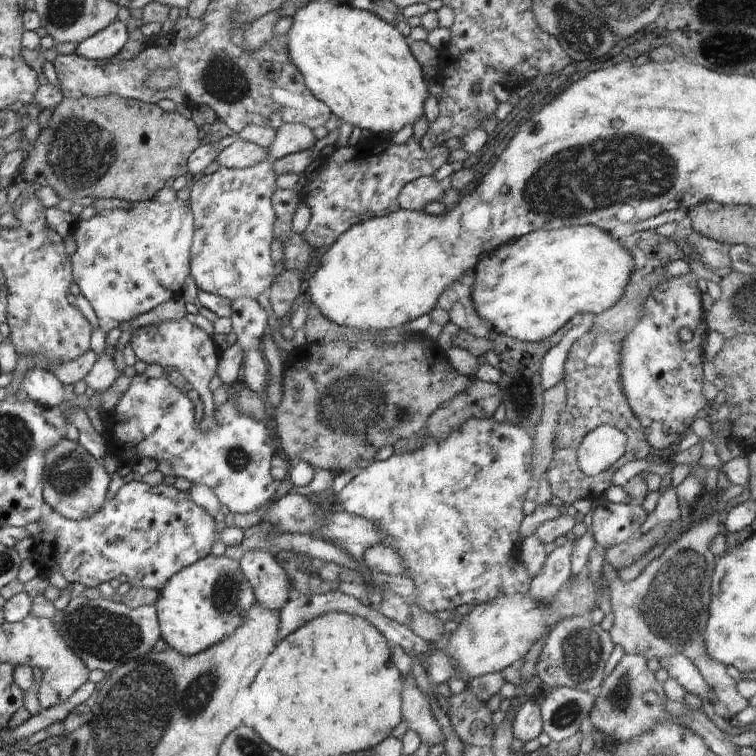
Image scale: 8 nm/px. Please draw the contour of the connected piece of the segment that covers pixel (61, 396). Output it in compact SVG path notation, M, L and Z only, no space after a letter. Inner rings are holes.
M29 368L25 373L20 388L34 402L50 409L66 400L64 385L50 370Z

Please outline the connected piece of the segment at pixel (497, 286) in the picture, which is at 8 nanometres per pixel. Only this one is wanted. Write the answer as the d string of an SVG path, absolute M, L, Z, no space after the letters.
M576 225L551 231L534 231L502 245L502 248L496 250L492 256L486 256L484 260L480 260L476 264L476 268L474 268L475 281L471 290L476 318L474 317L472 320L474 322L484 322L492 330L522 342L543 341L545 338L551 337L555 332L558 332L575 314L601 315L604 311L611 309L621 299L625 289L627 290L627 285L636 280L635 273L633 272L634 268L634 257L631 255L631 252L618 239L614 239L610 232L597 226Z

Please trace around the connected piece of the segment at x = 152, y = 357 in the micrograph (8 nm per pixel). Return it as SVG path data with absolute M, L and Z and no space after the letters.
M184 318L179 321L164 321L138 327L134 330L128 345L134 350L138 360L142 360L146 364L158 364L162 368L172 366L184 375L184 378L192 384L193 389L198 392L203 401L204 413L200 422L200 431L203 435L208 434L213 426L215 414L212 391L208 388L208 384L216 376L216 369L221 357L221 350L214 344L212 337Z

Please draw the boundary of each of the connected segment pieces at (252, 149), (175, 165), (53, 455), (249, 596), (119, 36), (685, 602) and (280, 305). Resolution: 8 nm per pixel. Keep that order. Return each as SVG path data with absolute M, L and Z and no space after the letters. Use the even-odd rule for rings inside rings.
M241 140L234 141L217 156L219 165L229 169L246 169L267 159L270 160L269 149Z
M117 94L104 95L103 97L80 97L71 99L63 97L62 102L54 109L52 116L48 122L47 127L39 134L36 144L28 146L26 150L26 159L18 174L18 181L21 184L34 184L43 186L50 186L53 188L62 199L75 199L76 197L90 196L90 198L120 198L120 200L127 200L133 203L134 201L145 201L154 199L156 193L161 188L166 186L168 180L175 180L182 174L187 172L187 160L193 150L196 150L201 144L198 138L197 124L192 119L187 119L177 112L164 111L157 104L145 103L136 99L127 99Z
M64 437L45 452L42 475L44 502L64 518L81 521L94 516L103 506L111 475L78 442Z
M210 554L179 570L158 592L154 606L162 638L170 648L185 657L200 654L233 635L256 601L238 560L226 555L217 557Z
M116 18L114 22L110 23L110 26L98 31L98 34L79 42L75 53L91 61L98 59L106 61L110 57L118 55L129 38L127 26Z
M742 485L729 486L718 501L713 515L699 523L691 524L679 539L672 541L668 548L653 559L632 581L623 581L612 567L604 566L603 576L610 590L610 603L614 623L609 633L612 642L624 648L625 654L642 655L650 658L667 659L674 655L684 655L692 661L698 672L713 688L726 710L736 716L748 707L736 685L738 681L726 671L726 665L707 655L705 628L709 618L711 599L711 578L715 569L715 556L710 553L710 543L716 534L723 532L719 514L730 500L741 495Z
M283 271L274 277L267 294L279 320L292 310L294 299L300 296L300 286L302 280L296 273Z

